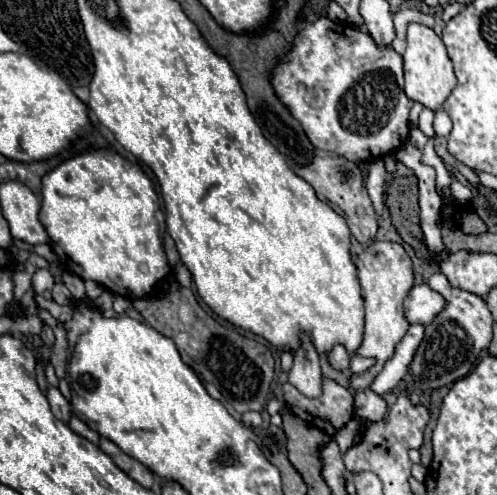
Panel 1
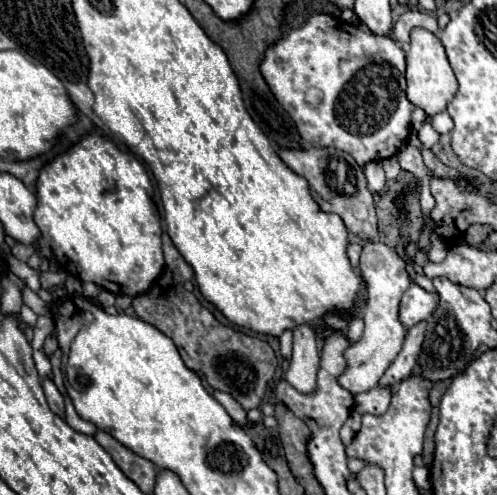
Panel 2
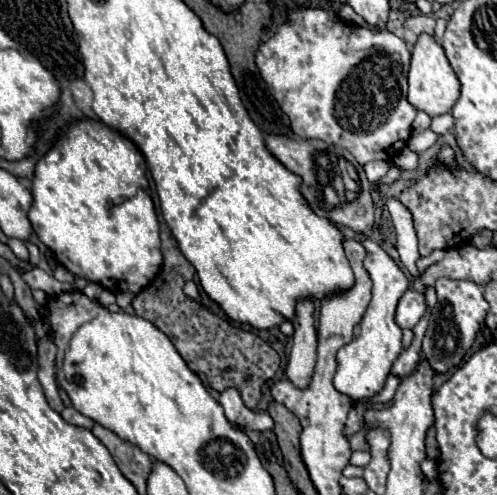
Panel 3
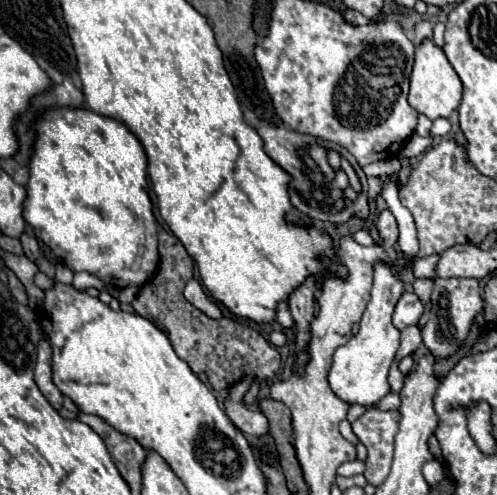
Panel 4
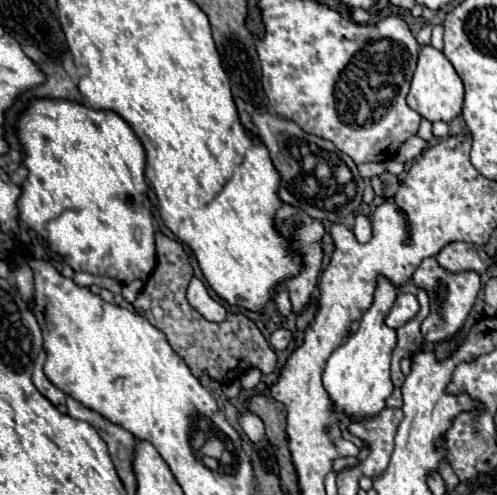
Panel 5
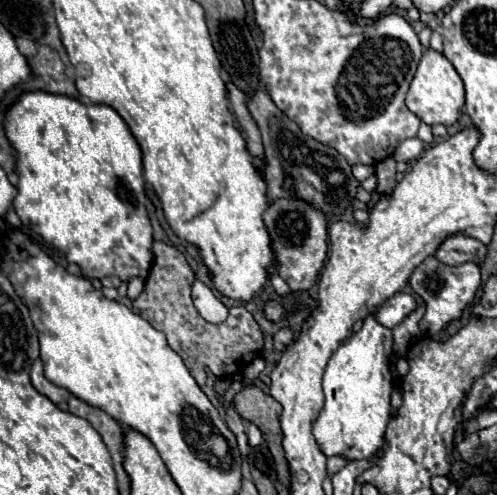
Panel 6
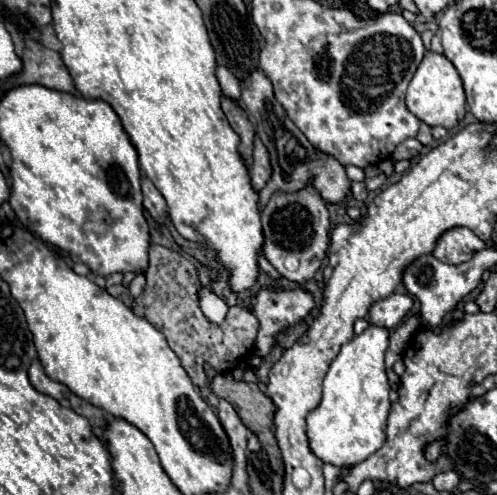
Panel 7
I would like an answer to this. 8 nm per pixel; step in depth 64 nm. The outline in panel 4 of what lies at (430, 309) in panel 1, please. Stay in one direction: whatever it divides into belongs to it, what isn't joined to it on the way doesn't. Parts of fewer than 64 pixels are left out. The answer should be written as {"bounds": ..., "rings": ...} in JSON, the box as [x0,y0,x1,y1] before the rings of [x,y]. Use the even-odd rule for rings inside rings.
{"bounds":[392,292,424,330],"rings":[[[404,292],[402,298],[396,304],[394,314],[392,314],[392,324],[398,330],[402,330],[406,326],[412,326],[412,324],[416,324],[420,320],[422,310],[424,310],[422,300],[414,292]]]}

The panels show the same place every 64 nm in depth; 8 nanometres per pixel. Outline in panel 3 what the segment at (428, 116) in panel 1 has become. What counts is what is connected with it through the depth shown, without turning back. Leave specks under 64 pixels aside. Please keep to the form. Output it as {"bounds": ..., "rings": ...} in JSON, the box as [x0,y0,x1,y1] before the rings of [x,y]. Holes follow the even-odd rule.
{"bounds":[410,130,438,154],"rings":[[[424,130],[424,132],[418,132],[418,134],[414,132],[412,138],[410,138],[410,148],[420,154],[420,152],[428,150],[436,142],[436,138],[438,138],[438,134],[434,134],[432,130]]]}

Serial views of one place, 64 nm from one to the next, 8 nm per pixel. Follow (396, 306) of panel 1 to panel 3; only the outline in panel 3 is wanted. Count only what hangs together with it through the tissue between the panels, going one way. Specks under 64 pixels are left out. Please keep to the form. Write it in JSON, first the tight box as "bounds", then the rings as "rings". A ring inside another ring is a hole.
{"bounds":[334,238,408,402],"rings":[[[366,238],[362,244],[366,248],[364,268],[368,270],[372,280],[372,300],[368,304],[368,310],[362,316],[360,336],[356,336],[350,344],[340,348],[338,370],[334,374],[336,390],[350,396],[354,402],[362,398],[370,398],[382,390],[392,362],[402,352],[402,330],[394,320],[394,312],[400,296],[408,290],[408,278],[398,268],[398,264],[386,254],[386,250],[370,238]]]}

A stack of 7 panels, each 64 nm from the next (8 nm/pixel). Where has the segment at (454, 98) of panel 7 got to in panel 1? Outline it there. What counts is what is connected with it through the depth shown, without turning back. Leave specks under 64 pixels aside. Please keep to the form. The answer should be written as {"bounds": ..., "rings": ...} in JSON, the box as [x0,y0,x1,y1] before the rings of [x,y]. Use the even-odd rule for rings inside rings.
{"bounds":[402,24,456,110],"rings":[[[408,24],[408,32],[406,32],[406,52],[402,56],[404,60],[404,78],[406,78],[406,86],[404,92],[410,100],[424,104],[430,110],[438,110],[444,100],[448,98],[448,92],[452,92],[452,88],[456,86],[456,76],[452,70],[452,62],[446,54],[446,46],[442,42],[442,38],[428,26],[422,24]]]}

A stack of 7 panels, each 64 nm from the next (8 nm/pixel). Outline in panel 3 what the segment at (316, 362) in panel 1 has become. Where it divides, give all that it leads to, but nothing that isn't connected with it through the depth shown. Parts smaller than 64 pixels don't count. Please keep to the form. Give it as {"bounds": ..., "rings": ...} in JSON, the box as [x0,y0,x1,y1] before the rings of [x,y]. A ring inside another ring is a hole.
{"bounds":[286,302,318,388],"rings":[[[312,302],[298,304],[296,318],[292,324],[294,324],[294,336],[292,336],[292,350],[290,350],[290,362],[286,368],[286,376],[296,388],[306,388],[314,374],[316,344],[318,344],[316,330],[314,330]]]}

